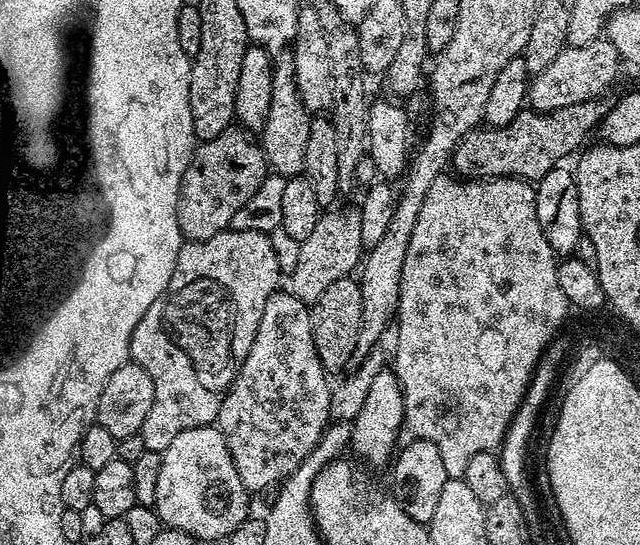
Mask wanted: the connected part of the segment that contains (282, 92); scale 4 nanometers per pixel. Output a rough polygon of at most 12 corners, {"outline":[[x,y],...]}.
{"outline":[[292,56],[274,58],[262,155],[289,179],[305,171],[311,117]]}

